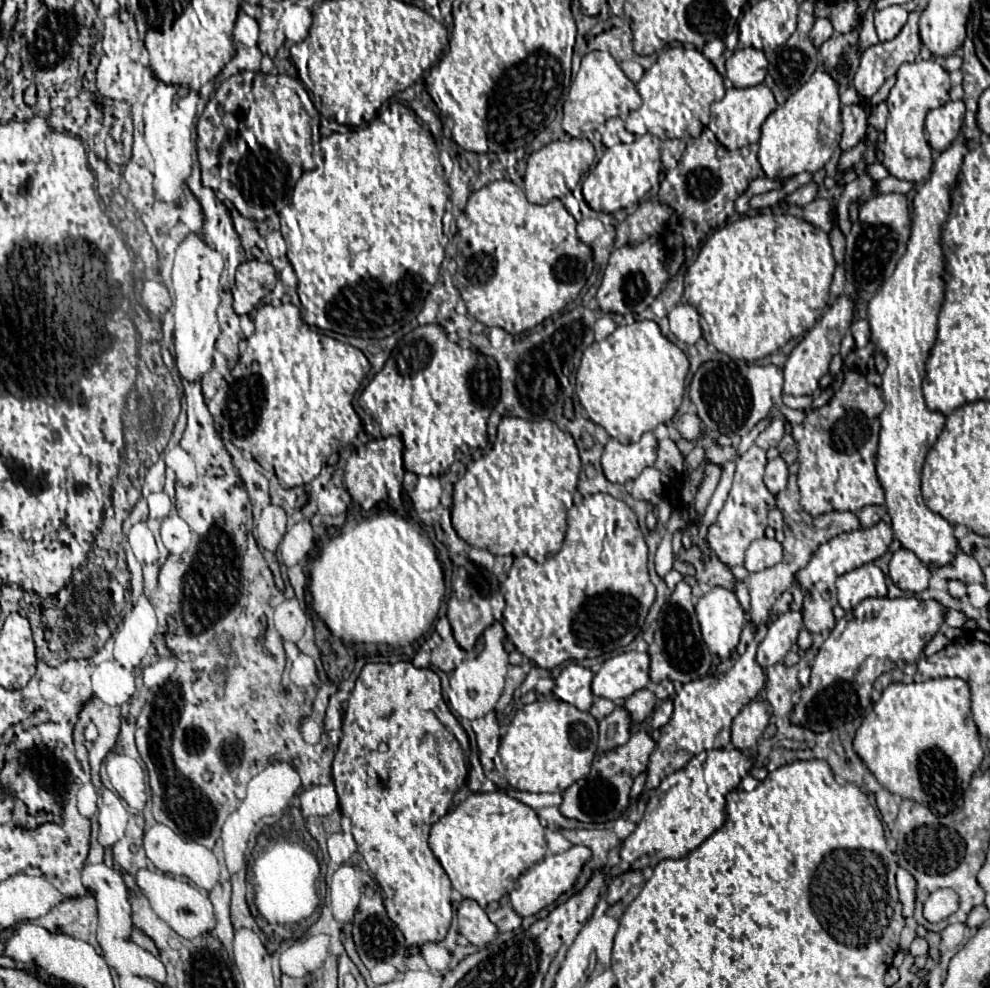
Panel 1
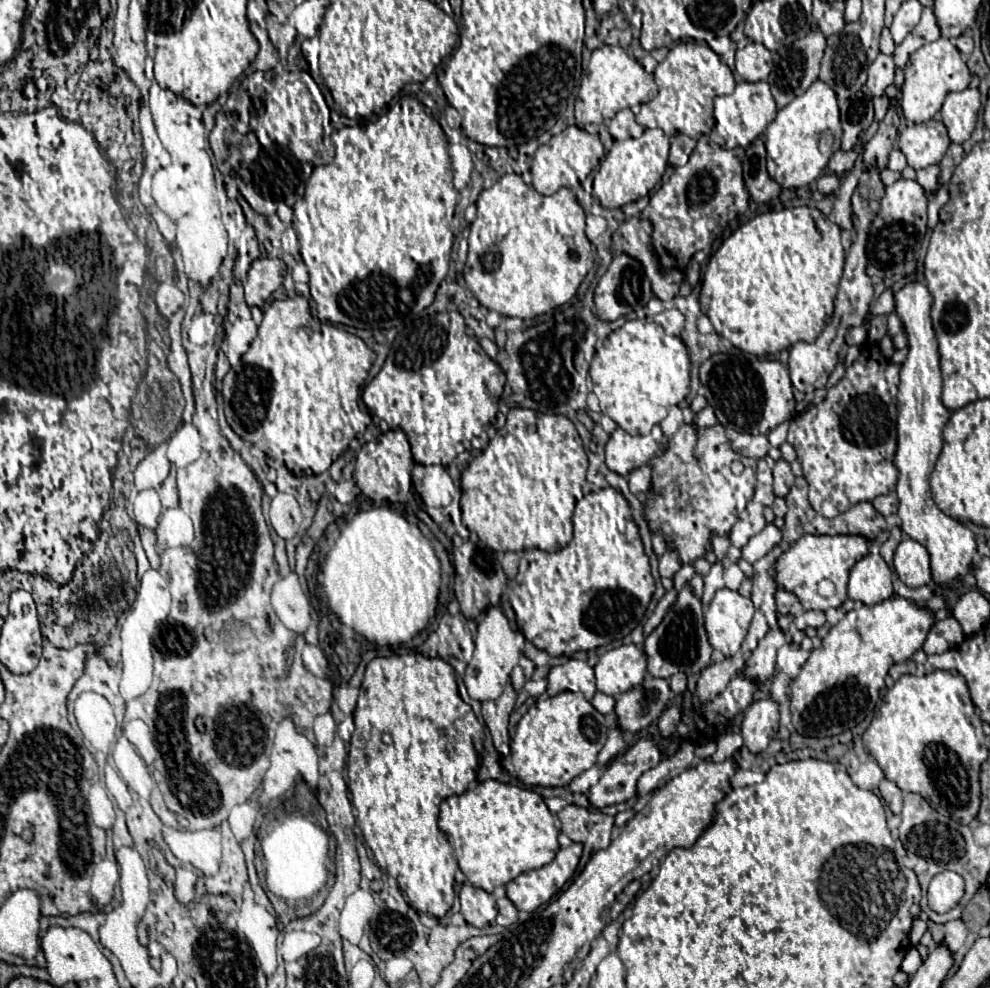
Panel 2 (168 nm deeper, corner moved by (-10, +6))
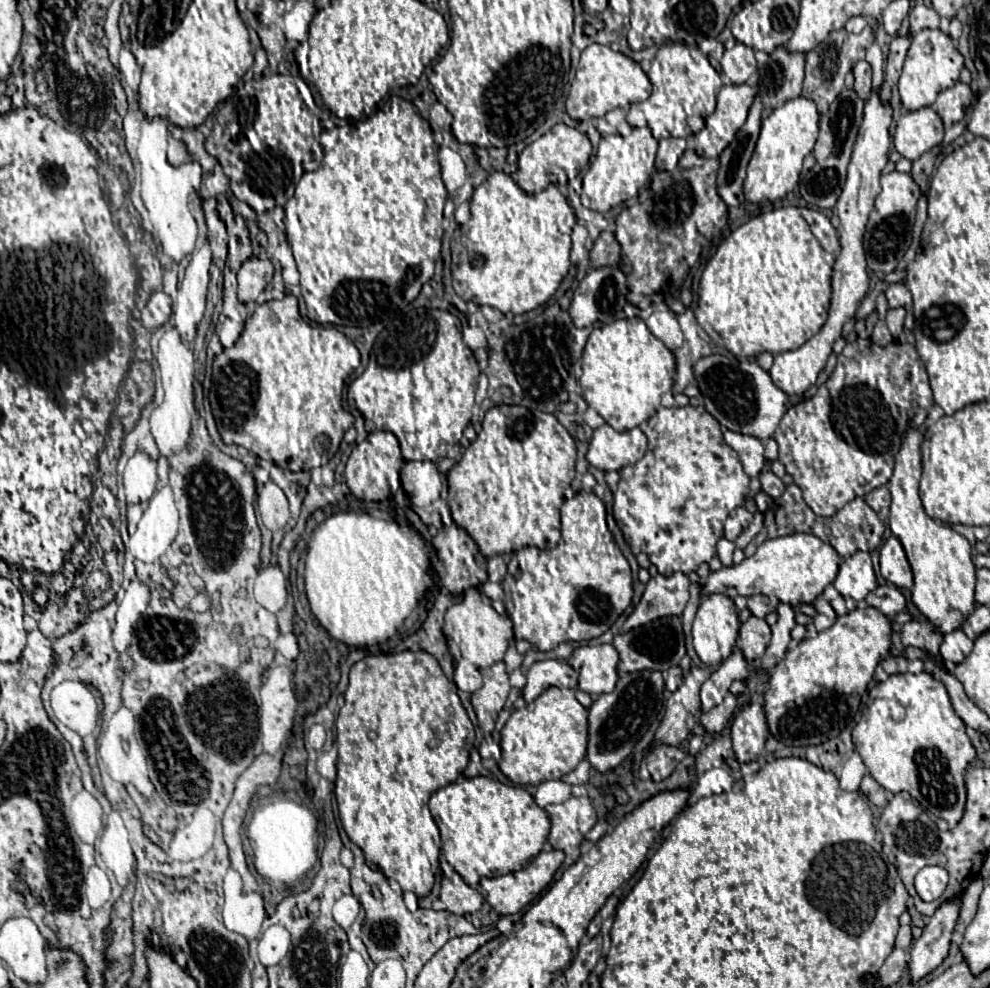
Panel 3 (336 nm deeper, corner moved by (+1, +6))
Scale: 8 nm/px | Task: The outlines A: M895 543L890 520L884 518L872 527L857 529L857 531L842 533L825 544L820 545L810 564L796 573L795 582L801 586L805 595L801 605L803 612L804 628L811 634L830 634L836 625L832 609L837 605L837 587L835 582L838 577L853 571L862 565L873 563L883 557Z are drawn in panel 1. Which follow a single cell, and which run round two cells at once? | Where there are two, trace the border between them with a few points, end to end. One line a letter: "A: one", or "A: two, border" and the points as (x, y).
A: one

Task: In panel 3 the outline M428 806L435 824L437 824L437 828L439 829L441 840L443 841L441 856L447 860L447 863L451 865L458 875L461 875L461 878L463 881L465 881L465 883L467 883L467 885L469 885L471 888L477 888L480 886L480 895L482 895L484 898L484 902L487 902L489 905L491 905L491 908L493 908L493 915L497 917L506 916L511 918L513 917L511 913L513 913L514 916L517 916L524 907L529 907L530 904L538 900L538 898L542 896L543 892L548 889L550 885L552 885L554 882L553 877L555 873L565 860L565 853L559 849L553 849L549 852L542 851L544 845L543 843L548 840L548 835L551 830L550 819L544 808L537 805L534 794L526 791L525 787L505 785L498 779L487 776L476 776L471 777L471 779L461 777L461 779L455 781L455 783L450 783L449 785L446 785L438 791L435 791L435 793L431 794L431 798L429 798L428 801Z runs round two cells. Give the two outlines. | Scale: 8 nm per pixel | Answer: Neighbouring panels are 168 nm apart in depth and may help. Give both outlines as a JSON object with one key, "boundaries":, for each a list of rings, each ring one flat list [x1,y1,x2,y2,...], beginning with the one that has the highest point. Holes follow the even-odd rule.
{"boundaries":[[[461,777,431,794,428,806,443,841,441,856,471,888,480,886,483,877,499,877,525,869,542,852,551,830,547,812,537,805,534,794,525,787,505,785,493,777]],[[553,849,549,852,542,851,521,871,514,871,493,878,483,877,480,882,480,895,484,898,484,902,489,903,493,908,493,915,511,918,513,917,511,913,513,913,514,916,517,916,524,907,529,907,530,904,538,900,543,892,552,885,554,882,553,877,564,860,565,853,559,849]]]}

